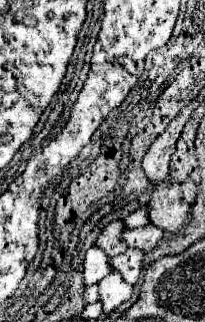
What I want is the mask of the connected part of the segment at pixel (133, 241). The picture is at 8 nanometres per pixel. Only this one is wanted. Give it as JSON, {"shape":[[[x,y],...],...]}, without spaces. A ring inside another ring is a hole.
{"shape":[[[152,223],[122,233],[122,243],[126,243],[128,247],[134,247],[134,249],[140,249],[144,253],[150,253],[158,245],[160,239],[162,239],[162,229],[154,227]]]}

